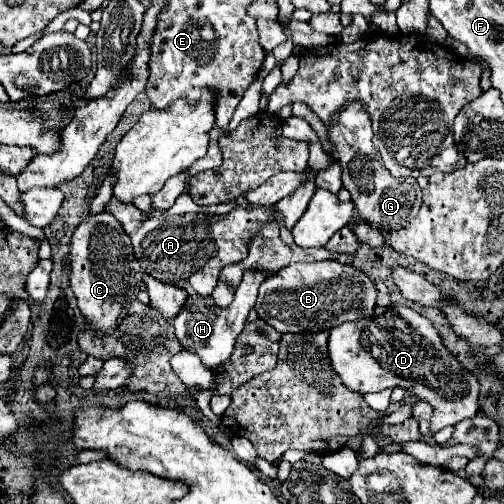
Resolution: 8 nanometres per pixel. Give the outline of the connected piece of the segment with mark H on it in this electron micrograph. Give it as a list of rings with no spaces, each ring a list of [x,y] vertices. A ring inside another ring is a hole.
[[[255,270],[255,272],[245,272],[243,280],[234,293],[234,299],[227,308],[219,308],[213,304],[211,296],[201,296],[197,292],[187,292],[187,300],[181,308],[181,312],[173,318],[175,324],[175,332],[177,338],[181,340],[181,344],[185,344],[185,348],[189,352],[195,352],[201,356],[203,364],[207,368],[215,368],[217,364],[225,362],[235,346],[235,340],[247,320],[249,310],[255,306],[257,300],[257,290],[261,286],[261,282],[269,276],[269,272],[263,270]]]

